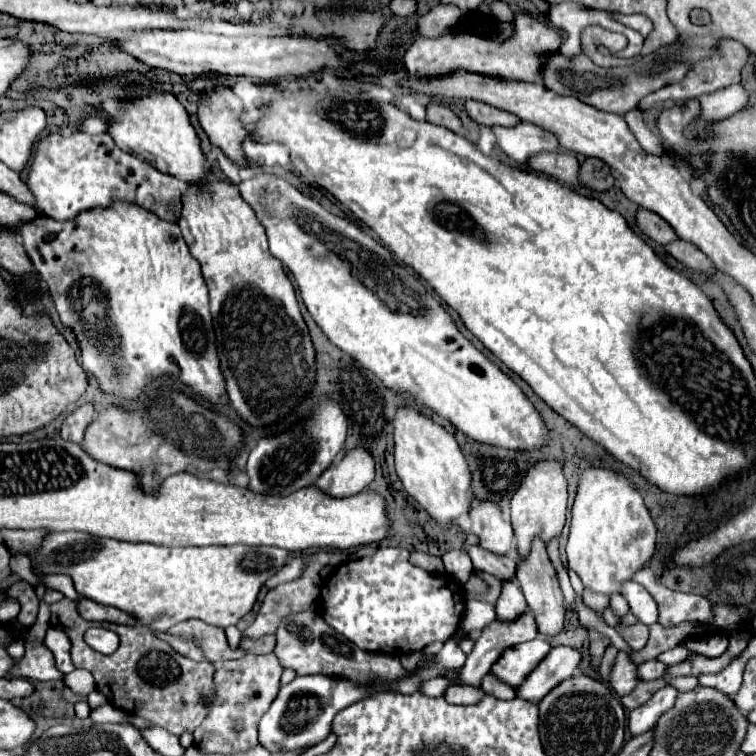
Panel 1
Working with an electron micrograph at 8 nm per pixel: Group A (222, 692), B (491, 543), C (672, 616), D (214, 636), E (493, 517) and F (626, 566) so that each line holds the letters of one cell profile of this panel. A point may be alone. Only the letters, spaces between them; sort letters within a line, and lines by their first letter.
A
B E
C
D
F

